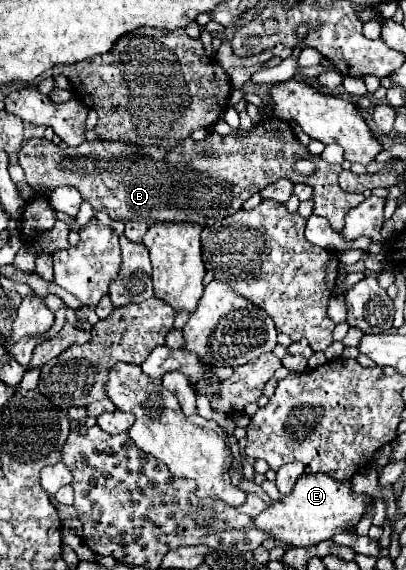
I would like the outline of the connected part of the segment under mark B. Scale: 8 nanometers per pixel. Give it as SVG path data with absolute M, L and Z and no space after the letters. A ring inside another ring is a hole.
M265 118L255 128L251 128L247 136L221 136L215 132L211 132L209 136L211 138L203 142L195 142L193 138L187 138L185 144L181 144L181 148L173 148L173 150L133 148L121 142L101 142L101 140L83 142L75 148L61 150L59 146L55 146L53 142L45 138L31 138L19 150L19 164L25 170L25 180L33 190L39 190L39 188L53 190L57 186L75 186L81 192L83 200L87 200L93 206L93 210L103 210L113 220L145 220L147 224L155 220L159 222L185 222L187 220L187 222L211 226L217 220L241 210L243 202L251 194L273 184L277 178L289 178L293 182L303 182L303 184L313 186L315 188L315 210L313 212L317 216L327 218L335 232L343 232L345 214L365 200L363 194L351 194L351 192L341 190L341 186L337 184L337 174L341 168L325 164L321 158L311 156L307 148L295 138L291 126L287 126L287 122L283 120ZM209 146L213 148L213 152L205 154L203 150ZM303 158L311 160L317 166L311 178L297 178L299 174L295 172L293 164Z

